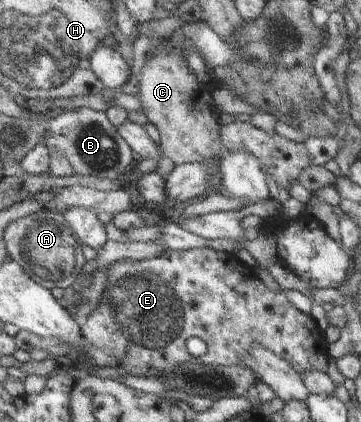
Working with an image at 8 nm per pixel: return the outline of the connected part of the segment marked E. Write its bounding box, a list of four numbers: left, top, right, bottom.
[79,248,327,378]

